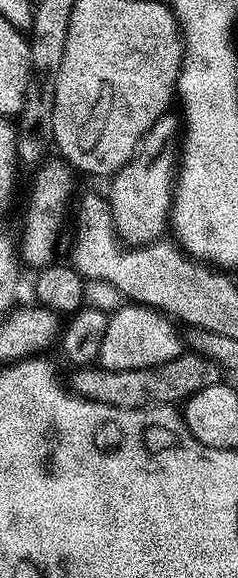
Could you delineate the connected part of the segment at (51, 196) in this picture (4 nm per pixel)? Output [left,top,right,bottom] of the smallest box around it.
[18,160,73,267]

